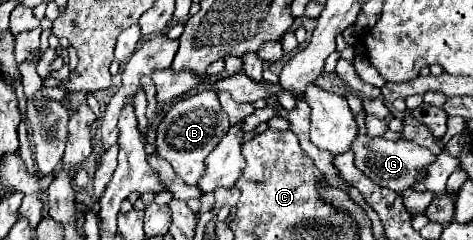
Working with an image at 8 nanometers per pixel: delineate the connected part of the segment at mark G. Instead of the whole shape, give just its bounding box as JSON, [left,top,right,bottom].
[352,135,436,193]

